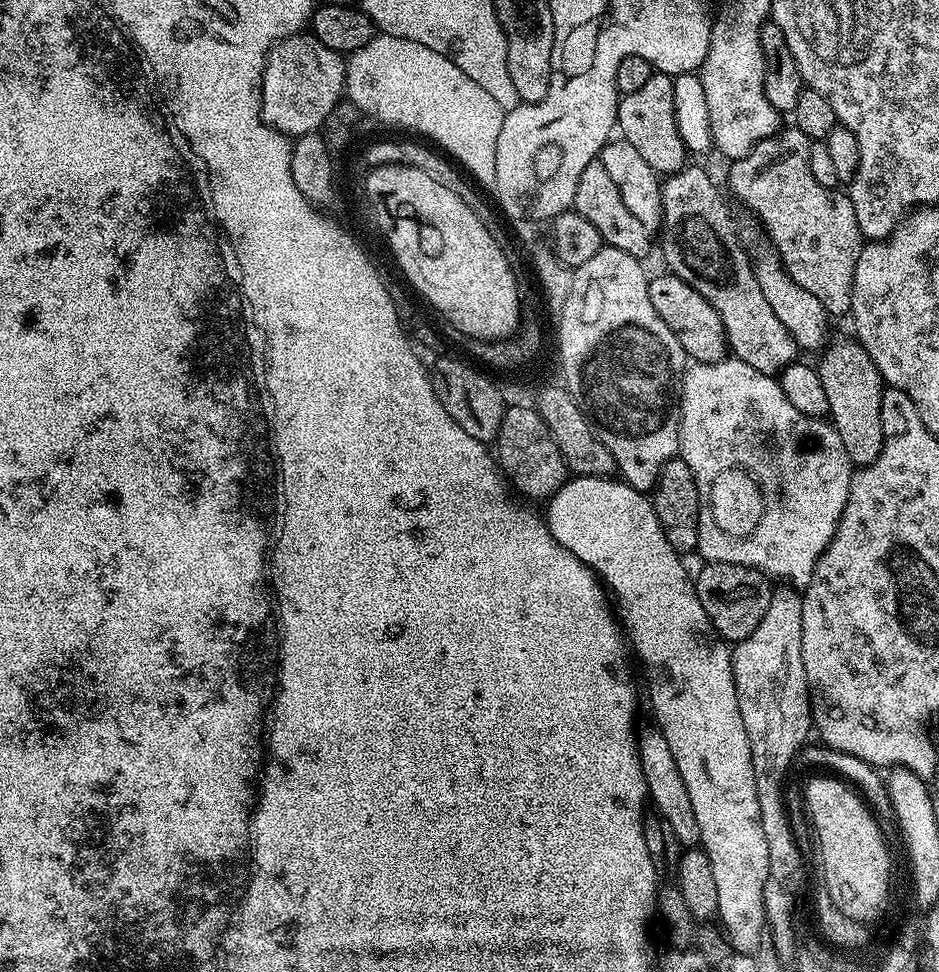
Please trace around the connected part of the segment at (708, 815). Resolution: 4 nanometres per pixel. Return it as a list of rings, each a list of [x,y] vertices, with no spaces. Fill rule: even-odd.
[[[577,476],[568,478],[564,485],[547,501],[548,516],[546,523],[550,534],[564,547],[567,552],[577,556],[591,572],[595,572],[600,578],[601,584],[610,593],[615,601],[614,612],[618,617],[618,623],[630,645],[631,651],[640,660],[644,660],[644,668],[652,681],[648,684],[648,700],[652,703],[652,712],[656,715],[655,727],[666,738],[670,746],[670,754],[674,754],[674,762],[678,762],[678,774],[682,774],[682,782],[686,782],[686,791],[690,793],[690,806],[694,806],[694,818],[698,818],[700,827],[699,847],[710,858],[710,866],[714,869],[714,882],[718,885],[718,924],[728,943],[732,945],[733,953],[741,956],[756,956],[759,953],[760,943],[766,940],[766,921],[764,918],[764,887],[768,877],[770,866],[770,850],[766,850],[766,837],[762,835],[762,822],[758,814],[758,790],[754,778],[754,762],[750,758],[750,738],[746,738],[746,726],[742,726],[742,710],[738,710],[738,696],[734,686],[732,674],[732,648],[727,643],[718,642],[712,631],[710,618],[706,618],[706,610],[702,610],[702,602],[698,602],[696,585],[693,577],[688,576],[684,569],[681,553],[666,542],[666,534],[660,525],[660,519],[656,513],[656,505],[645,493],[634,490],[623,479],[609,478],[606,476]]]

